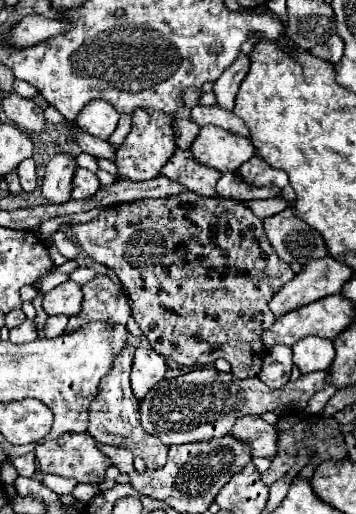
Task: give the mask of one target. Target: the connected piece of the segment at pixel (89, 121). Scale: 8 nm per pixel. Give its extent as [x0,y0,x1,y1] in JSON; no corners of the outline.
[76,100,120,140]

